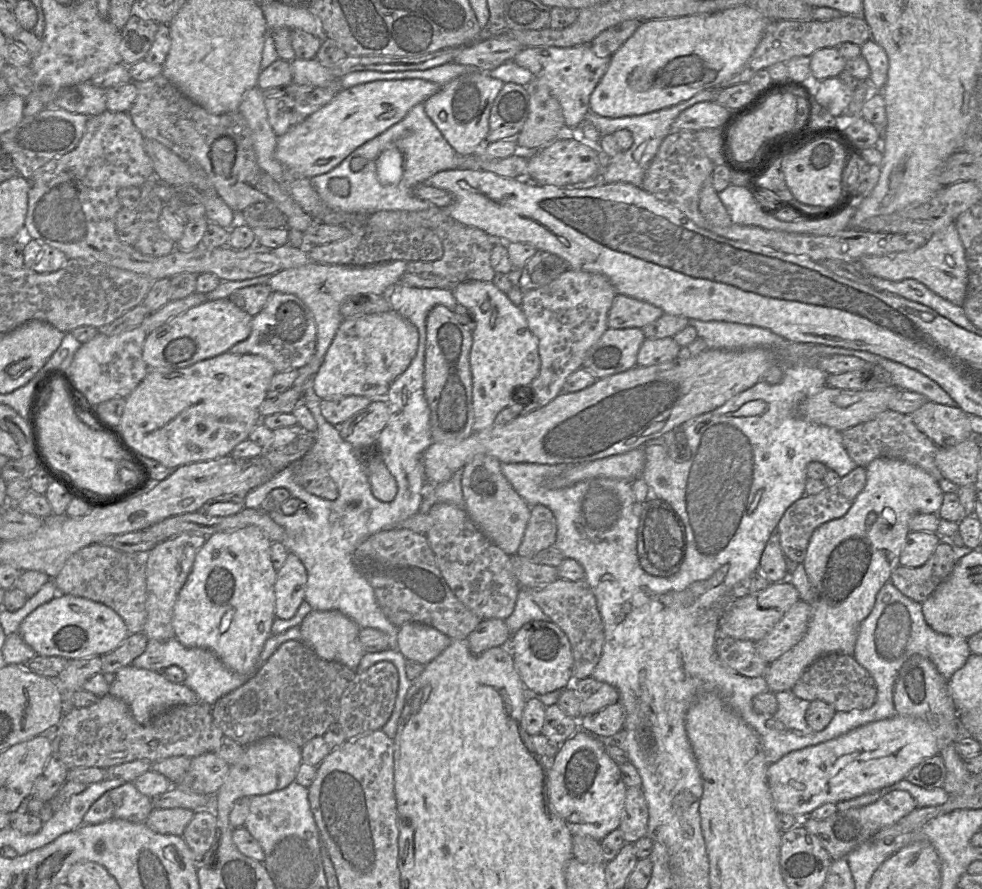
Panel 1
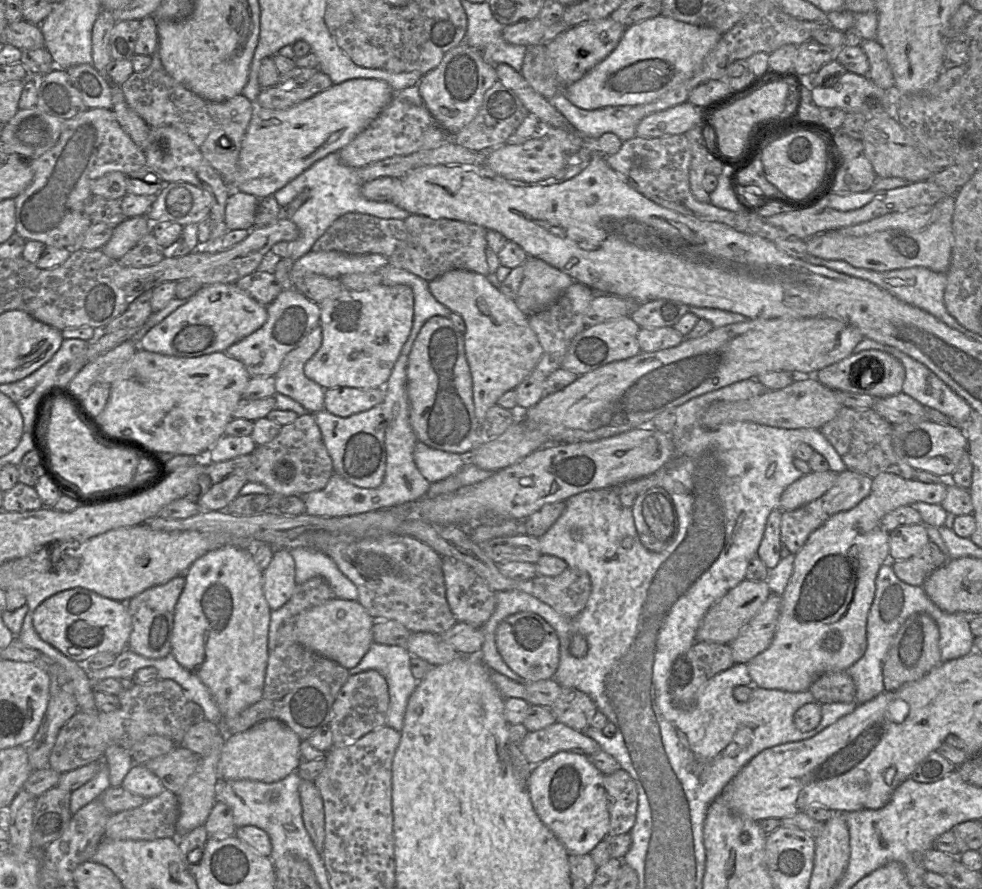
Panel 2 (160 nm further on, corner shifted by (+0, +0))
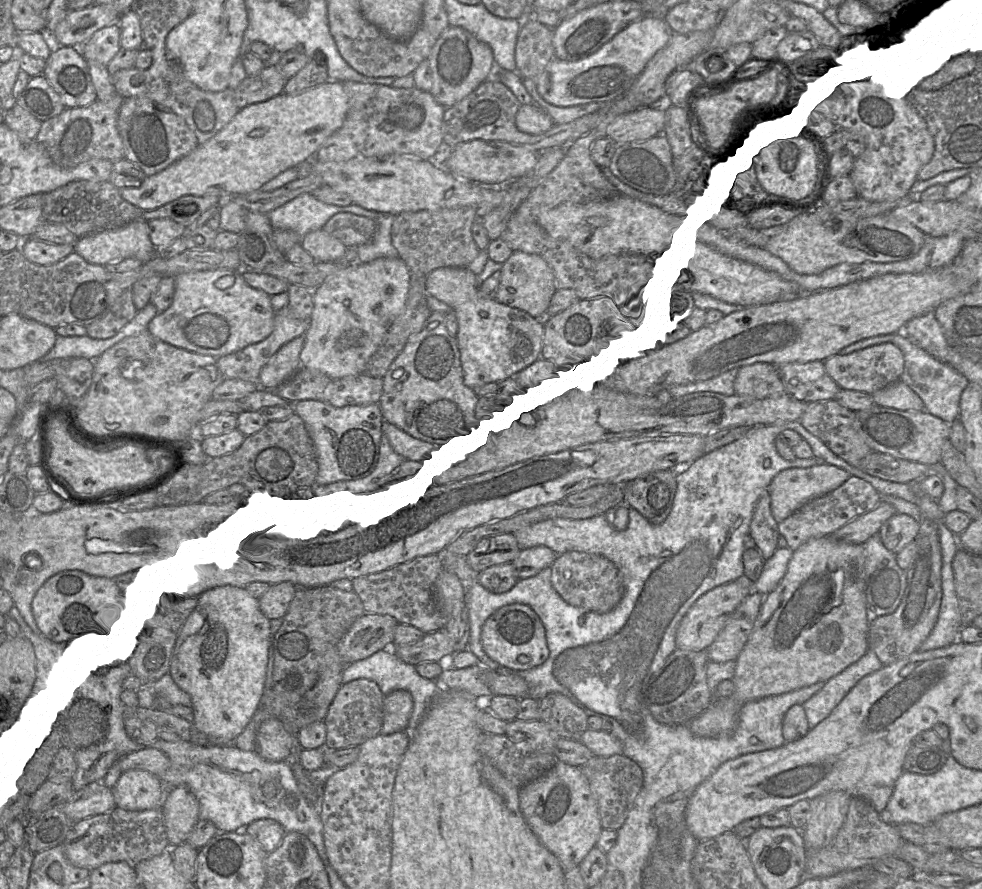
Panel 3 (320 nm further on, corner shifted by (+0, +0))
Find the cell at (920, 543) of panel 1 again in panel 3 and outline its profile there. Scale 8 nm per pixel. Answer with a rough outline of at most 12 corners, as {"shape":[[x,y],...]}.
{"shape":[[896,513],[880,528],[884,546],[897,554],[918,536],[920,524]]}

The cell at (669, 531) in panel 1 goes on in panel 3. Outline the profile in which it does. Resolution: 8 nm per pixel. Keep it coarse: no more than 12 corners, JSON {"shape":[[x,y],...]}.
{"shape":[[657,471],[625,484],[623,503],[650,523],[672,509],[677,472]]}

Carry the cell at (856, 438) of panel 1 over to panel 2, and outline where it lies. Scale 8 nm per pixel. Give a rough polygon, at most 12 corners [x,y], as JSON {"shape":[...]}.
{"shape":[[842,407],[819,431],[847,470],[872,479],[916,469],[894,450],[893,425]]}

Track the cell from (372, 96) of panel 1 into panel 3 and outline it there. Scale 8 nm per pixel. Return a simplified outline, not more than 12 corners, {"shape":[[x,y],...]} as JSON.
{"shape":[[328,80],[241,109],[137,188],[151,211],[237,196],[315,157],[348,97]]}

